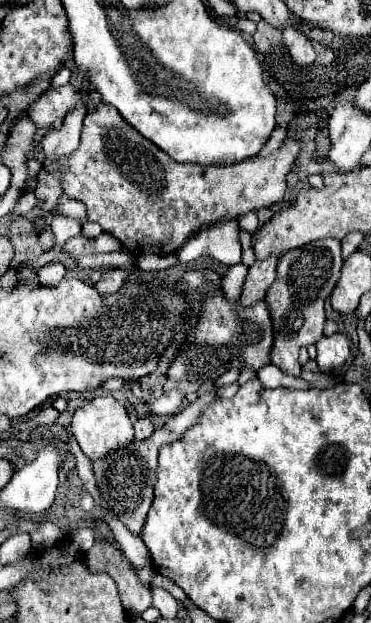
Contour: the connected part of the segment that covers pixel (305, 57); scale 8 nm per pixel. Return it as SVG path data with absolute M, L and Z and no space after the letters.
M286 28L282 34L284 34L284 44L286 44L286 48L288 48L292 60L294 60L298 66L308 66L308 64L314 62L316 52L314 52L314 48L312 48L312 42L310 42L306 36L302 36L302 34L300 34L298 30L294 30L294 28Z

